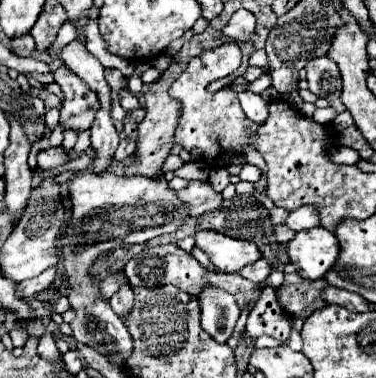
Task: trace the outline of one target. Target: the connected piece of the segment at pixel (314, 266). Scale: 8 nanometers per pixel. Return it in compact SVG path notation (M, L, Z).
M312 227L306 231L298 231L292 241L288 241L288 257L290 263L296 265L296 271L304 279L322 279L332 263L338 259L338 239L334 233L326 231L324 227Z

